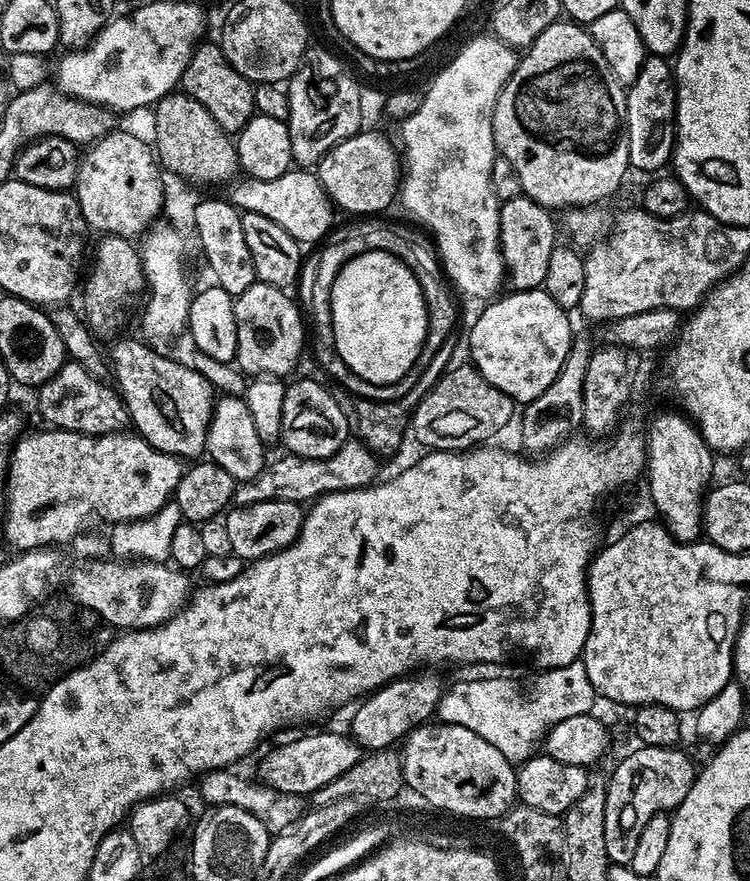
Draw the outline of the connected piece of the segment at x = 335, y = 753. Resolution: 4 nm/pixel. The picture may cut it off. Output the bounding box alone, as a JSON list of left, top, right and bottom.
[259,732,362,798]

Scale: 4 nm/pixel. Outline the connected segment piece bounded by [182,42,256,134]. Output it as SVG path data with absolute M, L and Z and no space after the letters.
M204 42L197 47L188 60L182 81L184 93L202 102L202 106L210 110L214 122L218 122L218 126L222 126L222 130L229 134L240 132L256 112L253 87L252 81L242 78L242 74L238 74L238 70L234 70L234 66L226 62L220 45L216 42Z

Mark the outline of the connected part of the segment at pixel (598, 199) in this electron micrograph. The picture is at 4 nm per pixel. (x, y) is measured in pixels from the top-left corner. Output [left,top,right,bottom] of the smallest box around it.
[492,18,630,210]

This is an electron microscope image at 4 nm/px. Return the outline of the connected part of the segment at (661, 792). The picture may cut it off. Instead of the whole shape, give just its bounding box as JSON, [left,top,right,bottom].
[606,746,698,865]

